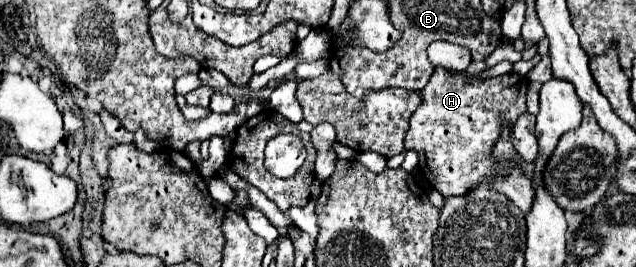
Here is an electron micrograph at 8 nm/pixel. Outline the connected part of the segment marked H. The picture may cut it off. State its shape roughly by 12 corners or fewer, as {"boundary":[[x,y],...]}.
{"boundary":[[435,68],[405,150],[443,196],[491,172],[501,120],[527,110],[515,72],[467,84]]}

